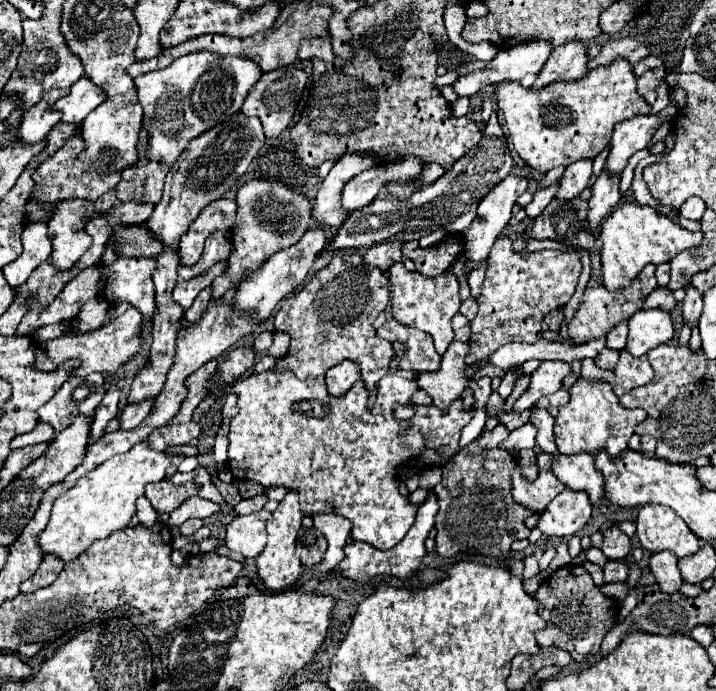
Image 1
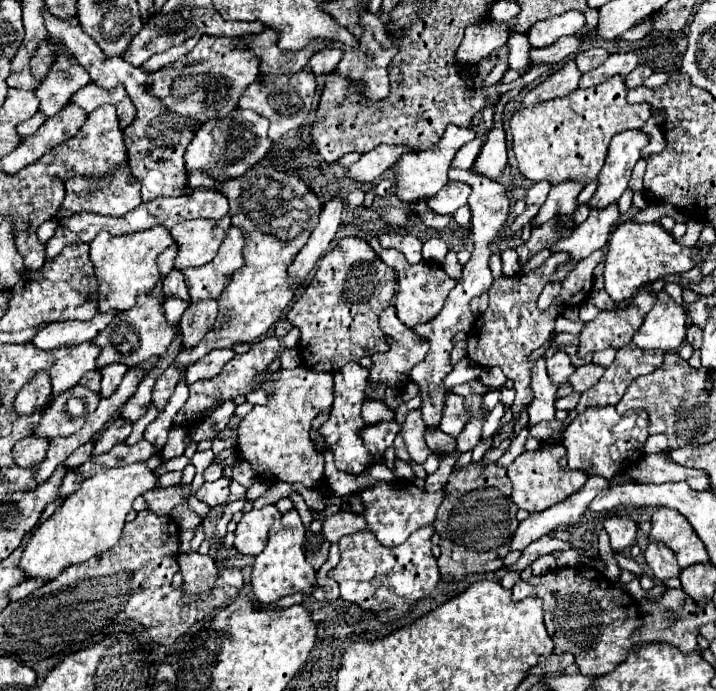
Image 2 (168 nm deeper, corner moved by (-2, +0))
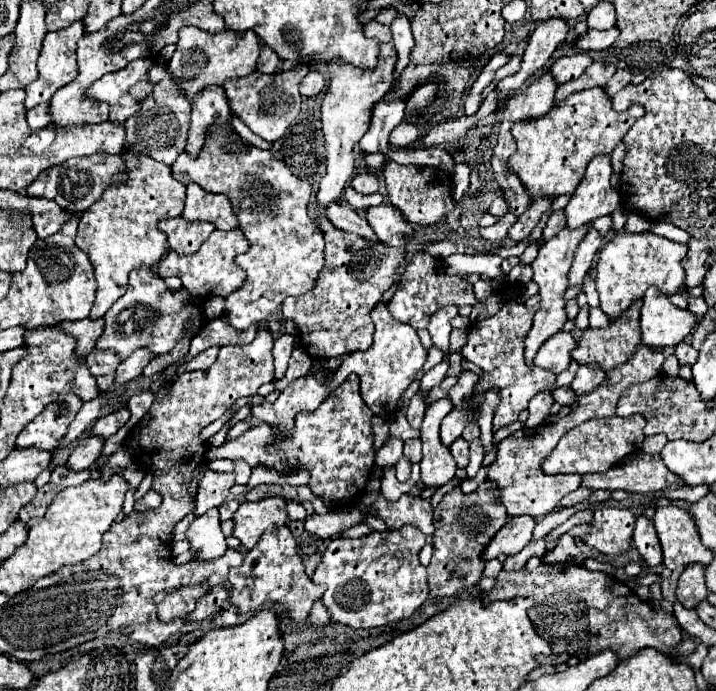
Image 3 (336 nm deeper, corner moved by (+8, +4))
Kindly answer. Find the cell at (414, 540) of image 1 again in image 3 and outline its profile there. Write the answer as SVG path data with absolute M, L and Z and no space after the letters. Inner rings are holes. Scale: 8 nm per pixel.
M402 526L394 532L370 532L368 536L348 540L348 538L334 538L330 540L320 566L313 574L321 582L326 582L326 592L322 596L324 606L330 610L334 622L352 626L352 628L374 628L384 626L390 622L398 622L408 618L424 600L428 598L428 578L426 568L420 564L418 554L426 542L426 536L414 526Z

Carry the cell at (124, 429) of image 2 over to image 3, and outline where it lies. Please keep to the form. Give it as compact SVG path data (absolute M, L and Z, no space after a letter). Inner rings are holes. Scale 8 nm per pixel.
M86 436L70 454L68 458L68 468L70 470L84 470L88 468L102 452L104 446L104 438L100 436Z

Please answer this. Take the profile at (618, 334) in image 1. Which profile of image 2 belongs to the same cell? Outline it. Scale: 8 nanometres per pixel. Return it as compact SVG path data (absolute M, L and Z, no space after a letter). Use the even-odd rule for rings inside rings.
M606 348L606 350L602 350L602 352L596 352L596 354L594 354L594 360L592 360L592 362L594 362L596 366L608 368L608 366L612 364L614 356L616 356L616 352L614 352L612 348Z

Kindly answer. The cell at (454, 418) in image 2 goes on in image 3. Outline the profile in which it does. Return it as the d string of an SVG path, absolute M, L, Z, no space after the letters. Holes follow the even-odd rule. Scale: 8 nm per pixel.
M452 408L452 410L444 416L442 426L440 426L442 442L444 442L444 444L452 444L472 420L474 420L474 414L472 414L470 410L466 410L466 408Z

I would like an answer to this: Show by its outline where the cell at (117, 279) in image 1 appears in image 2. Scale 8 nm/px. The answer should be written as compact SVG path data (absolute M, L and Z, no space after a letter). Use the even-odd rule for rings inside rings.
M154 226L144 232L132 232L124 236L112 236L108 232L100 232L96 240L90 244L90 260L96 270L96 278L100 282L98 288L98 310L128 310L136 304L136 296L140 292L152 292L160 280L158 256L172 246L172 236L164 226Z

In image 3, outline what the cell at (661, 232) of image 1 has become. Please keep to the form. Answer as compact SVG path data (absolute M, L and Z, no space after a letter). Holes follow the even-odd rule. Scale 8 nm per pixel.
M618 232L598 254L596 288L600 294L600 308L614 320L634 300L642 298L650 286L658 286L664 294L674 294L684 286L682 260L688 248L652 232Z

